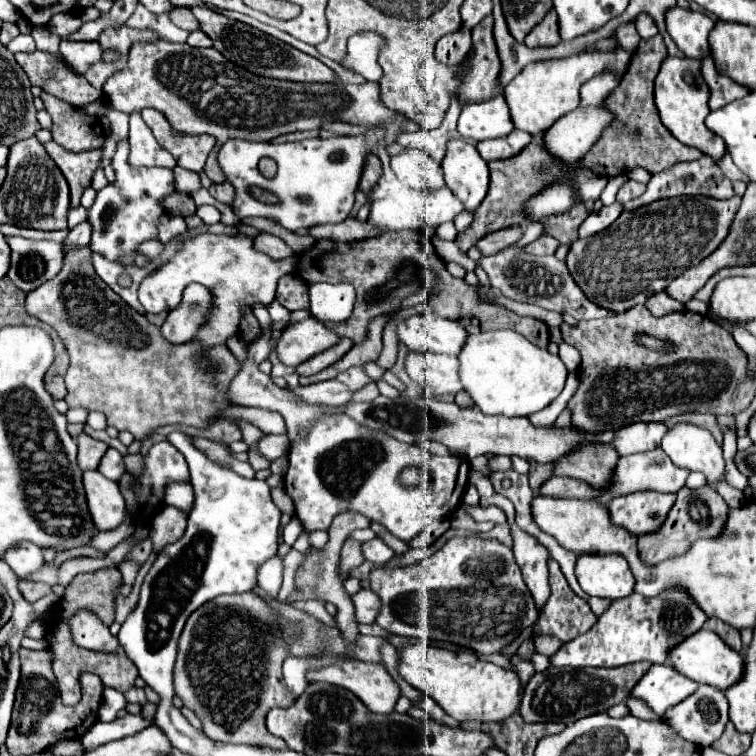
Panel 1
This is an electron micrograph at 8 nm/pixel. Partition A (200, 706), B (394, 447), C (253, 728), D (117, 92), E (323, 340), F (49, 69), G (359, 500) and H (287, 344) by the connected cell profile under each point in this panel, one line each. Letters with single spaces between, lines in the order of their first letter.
A C
B G
D
E H
F

